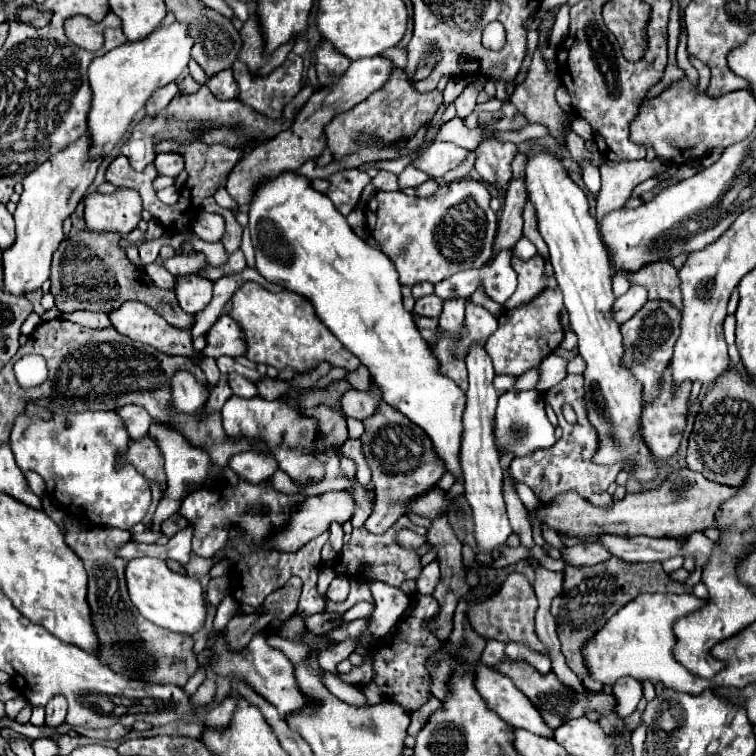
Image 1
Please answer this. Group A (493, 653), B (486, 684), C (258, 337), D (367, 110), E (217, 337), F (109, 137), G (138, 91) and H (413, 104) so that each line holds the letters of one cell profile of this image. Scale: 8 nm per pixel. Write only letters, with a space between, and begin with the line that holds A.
A
B
C
D H
E
F G

